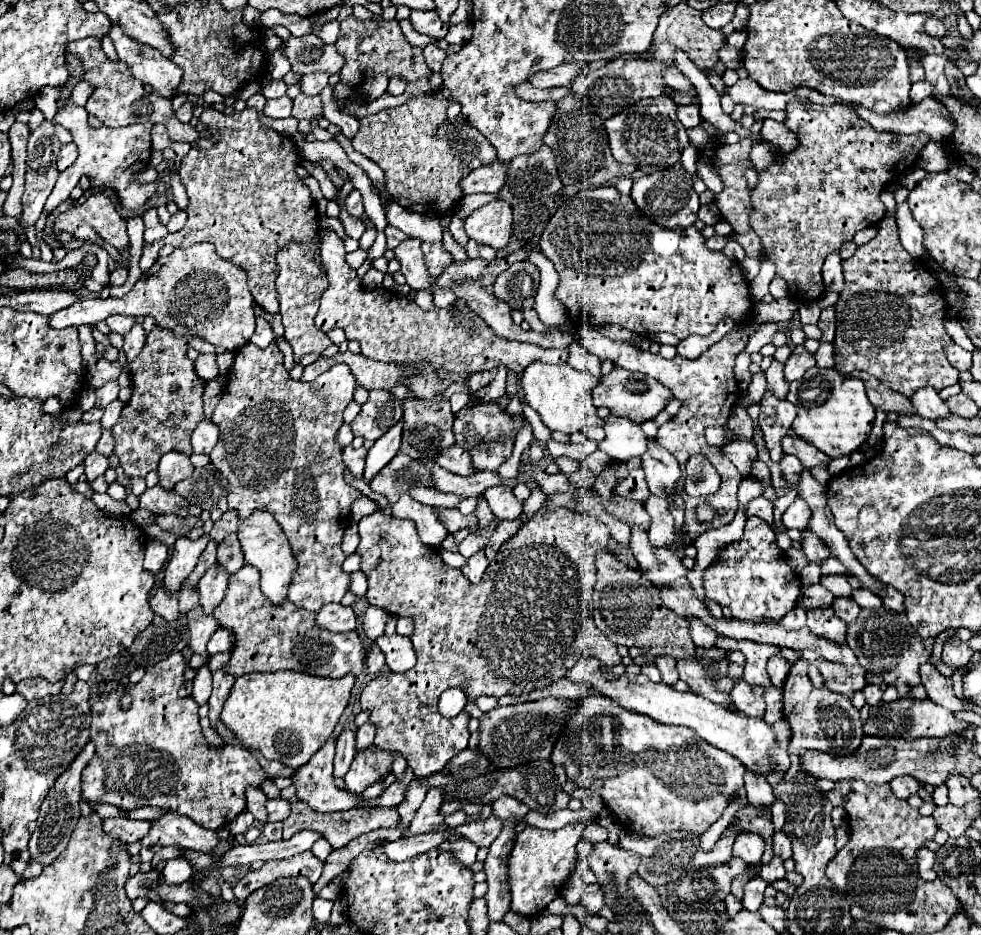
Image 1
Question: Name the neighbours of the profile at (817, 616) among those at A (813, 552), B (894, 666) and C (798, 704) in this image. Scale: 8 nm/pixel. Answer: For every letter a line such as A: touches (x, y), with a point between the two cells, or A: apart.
A: apart
B: touches (845, 634)
C: apart

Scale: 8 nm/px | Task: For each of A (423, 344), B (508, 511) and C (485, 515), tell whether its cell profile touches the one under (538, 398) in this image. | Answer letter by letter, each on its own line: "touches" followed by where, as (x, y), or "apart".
A: touches (542, 362)
B: apart
C: apart

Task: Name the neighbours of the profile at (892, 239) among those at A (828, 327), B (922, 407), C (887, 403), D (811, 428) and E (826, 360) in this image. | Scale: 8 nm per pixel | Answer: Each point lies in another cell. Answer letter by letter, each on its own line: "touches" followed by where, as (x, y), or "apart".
A: touches (835, 323)
B: touches (924, 387)
C: touches (879, 380)
D: touches (840, 373)
E: touches (834, 355)

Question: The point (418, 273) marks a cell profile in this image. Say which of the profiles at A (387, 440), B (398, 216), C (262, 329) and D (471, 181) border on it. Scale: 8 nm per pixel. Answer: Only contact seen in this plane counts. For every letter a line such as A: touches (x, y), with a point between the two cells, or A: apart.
A: apart
B: touches (415, 238)
C: apart
D: apart

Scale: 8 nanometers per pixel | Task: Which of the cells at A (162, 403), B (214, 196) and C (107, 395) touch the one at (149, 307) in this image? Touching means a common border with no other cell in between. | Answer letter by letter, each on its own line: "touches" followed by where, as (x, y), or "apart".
A: touches (171, 330)
B: touches (224, 259)
C: apart

